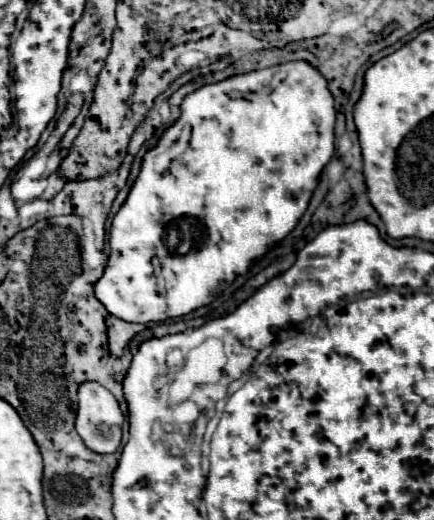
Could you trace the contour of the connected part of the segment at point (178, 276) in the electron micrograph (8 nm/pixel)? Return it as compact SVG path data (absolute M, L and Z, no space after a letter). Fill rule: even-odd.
M292 61L292 63L284 63L284 65L276 65L276 67L268 67L268 69L262 69L262 71L252 71L252 73L248 73L248 75L236 75L236 77L230 77L230 79L226 79L226 81L220 81L220 83L214 83L214 85L206 85L206 87L202 87L202 89L198 89L198 91L194 91L194 93L190 93L186 99L184 99L184 103L182 103L182 115L180 115L180 119L170 127L170 129L166 129L166 133L160 137L160 141L158 141L158 145L156 145L156 149L152 149L150 153L146 153L144 155L144 161L142 161L142 169L140 169L140 175L138 175L138 179L136 179L136 183L132 185L132 189L130 189L130 193L128 193L128 199L124 201L124 205L120 207L120 211L114 215L114 219L112 219L112 225L110 229L110 257L108 257L108 263L106 263L106 271L104 271L104 275L102 275L102 279L96 283L96 299L114 315L114 317L120 317L122 321L132 321L132 323L148 323L148 321L162 321L162 319L168 319L168 317L180 317L180 315L186 315L186 313L190 313L190 311L194 311L194 309L198 309L198 307L204 307L204 305L208 305L210 301L212 301L212 297L210 297L210 291L218 285L218 283L222 283L222 281L226 281L226 283L230 283L230 281L234 281L234 277L236 275L244 275L246 271L248 271L248 267L250 267L250 263L254 261L254 259L260 259L274 243L278 243L280 239L284 239L294 227L296 227L296 223L298 223L298 219L302 217L302 213L306 211L306 207L308 207L308 201L310 201L310 197L312 197L312 191L316 189L316 181L318 181L318 175L320 175L320 171L324 169L324 165L330 161L330 157L334 155L334 119L336 119L336 109L334 109L334 101L332 101L332 95L328 93L328 83L324 81L324 77L320 77L320 73L316 73L316 69L312 69L312 65L304 65L304 61ZM252 73L270 73L270 77L268 75L262 75L262 79L258 77L258 79L252 79ZM186 129L190 129L190 137L186 139L186 143L188 143L188 147L178 155L178 157L174 157L172 159L172 163L170 163L170 171L164 171L164 173L160 173L160 171L156 171L156 155L162 155L162 153L166 153L168 149L172 149L178 141L182 141L182 135L186 133Z

